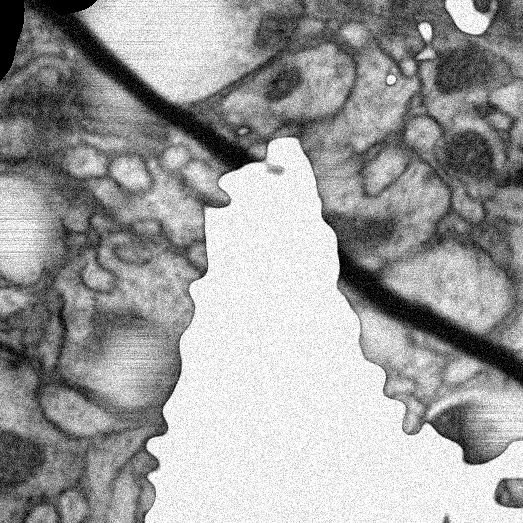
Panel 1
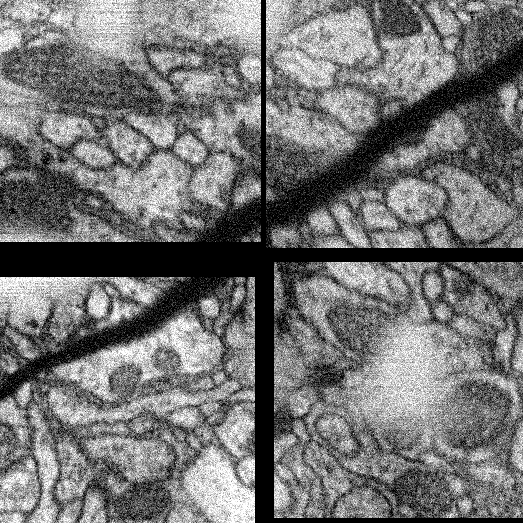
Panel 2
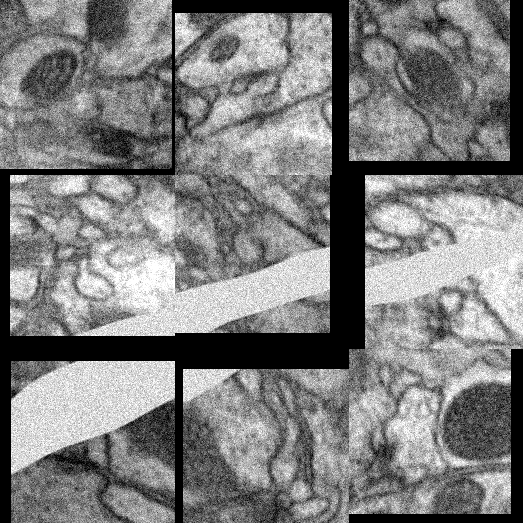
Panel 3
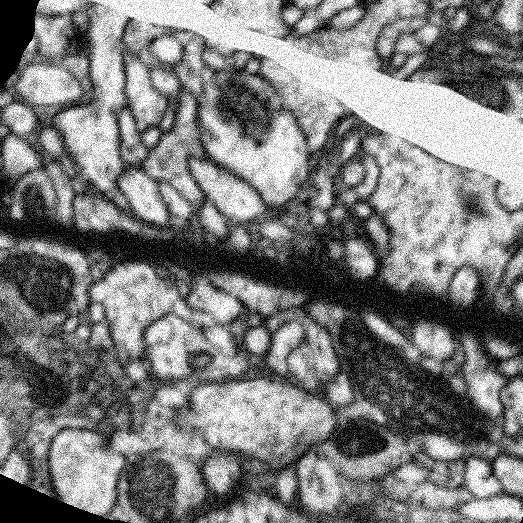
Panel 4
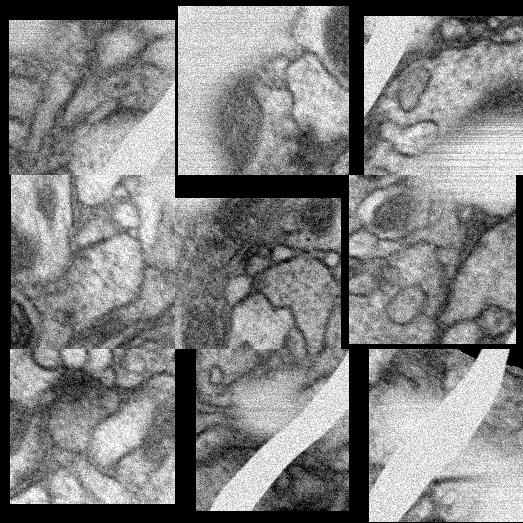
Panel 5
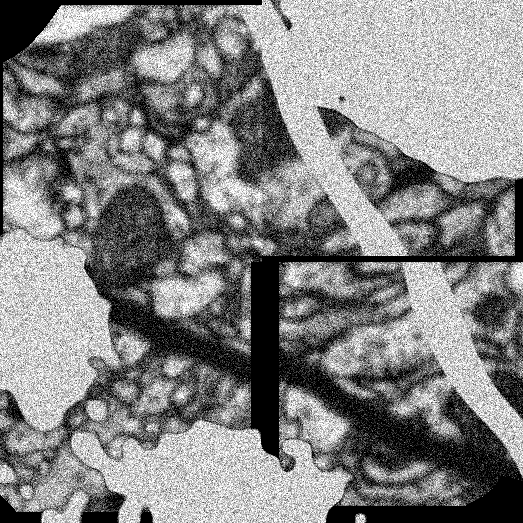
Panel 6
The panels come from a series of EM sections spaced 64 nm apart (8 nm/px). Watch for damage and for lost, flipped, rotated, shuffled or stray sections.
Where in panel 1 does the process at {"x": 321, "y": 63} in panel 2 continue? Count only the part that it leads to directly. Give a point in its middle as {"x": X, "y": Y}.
{"x": 266, "y": 128}

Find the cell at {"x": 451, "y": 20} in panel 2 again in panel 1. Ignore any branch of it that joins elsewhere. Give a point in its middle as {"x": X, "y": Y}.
{"x": 395, "y": 45}

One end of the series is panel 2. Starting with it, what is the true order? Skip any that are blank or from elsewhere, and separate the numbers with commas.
2, 4, 1, 3, 5, 6

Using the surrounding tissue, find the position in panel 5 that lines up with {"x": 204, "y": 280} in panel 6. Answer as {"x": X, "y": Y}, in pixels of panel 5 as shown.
{"x": 329, "y": 453}

